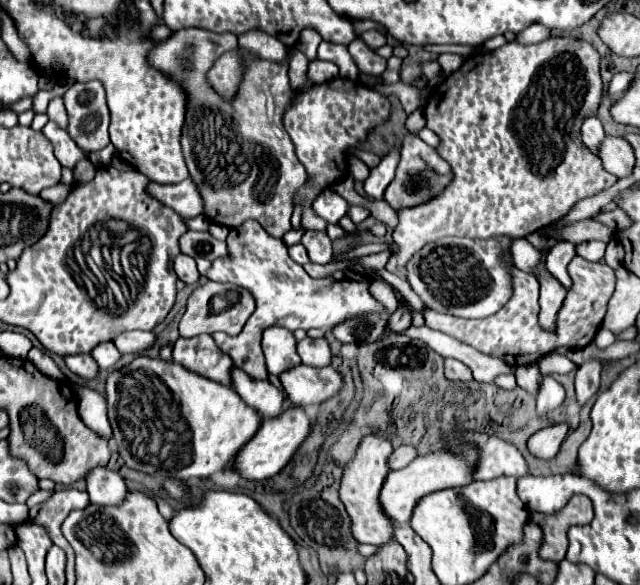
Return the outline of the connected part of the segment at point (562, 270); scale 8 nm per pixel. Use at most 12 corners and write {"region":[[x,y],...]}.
{"region":[[570,241],[554,245],[546,255],[546,269],[564,289],[572,289],[568,261],[576,255]]}

